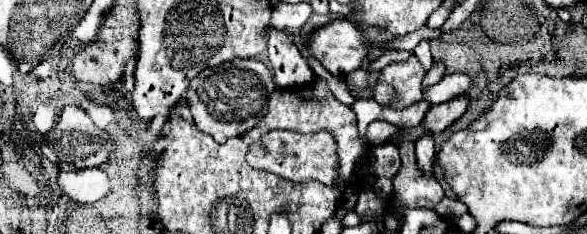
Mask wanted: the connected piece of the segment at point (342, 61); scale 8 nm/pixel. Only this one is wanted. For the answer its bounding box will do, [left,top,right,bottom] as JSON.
[307,19,369,75]

